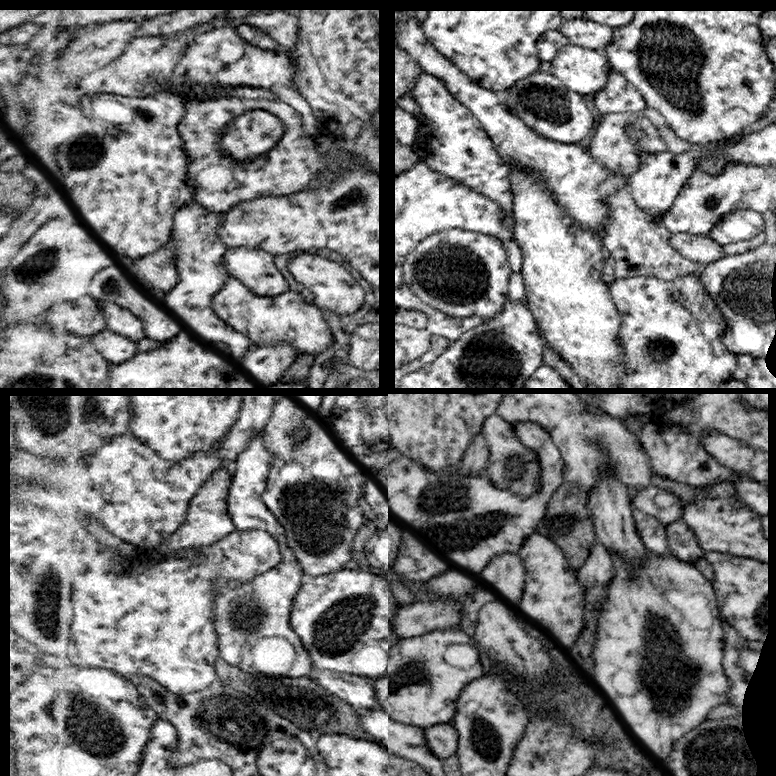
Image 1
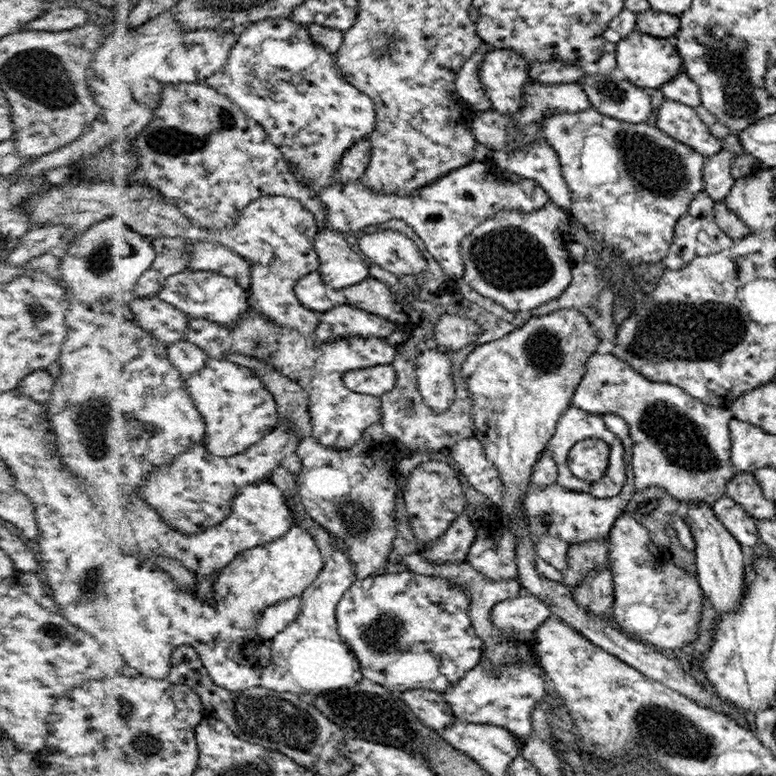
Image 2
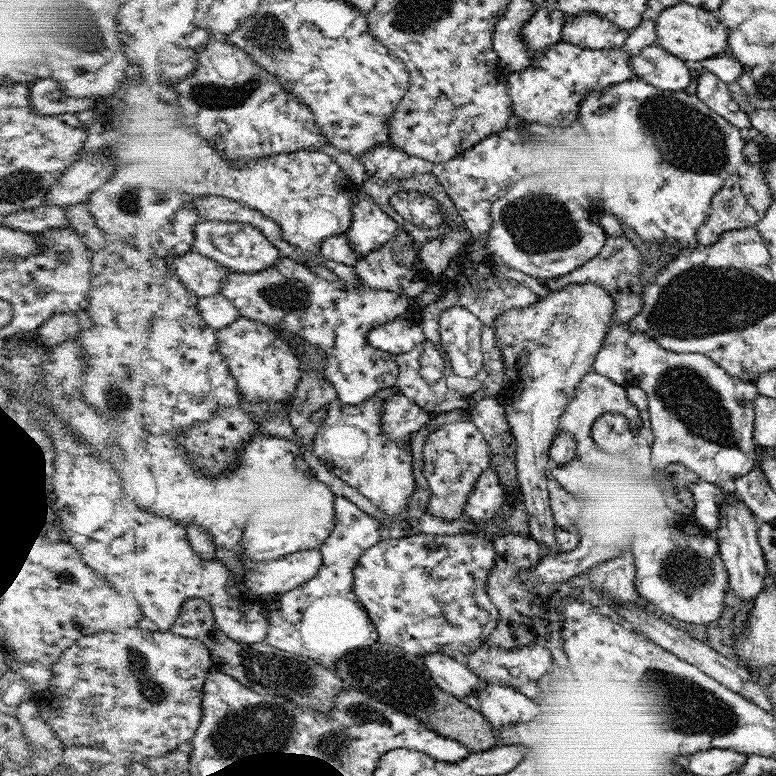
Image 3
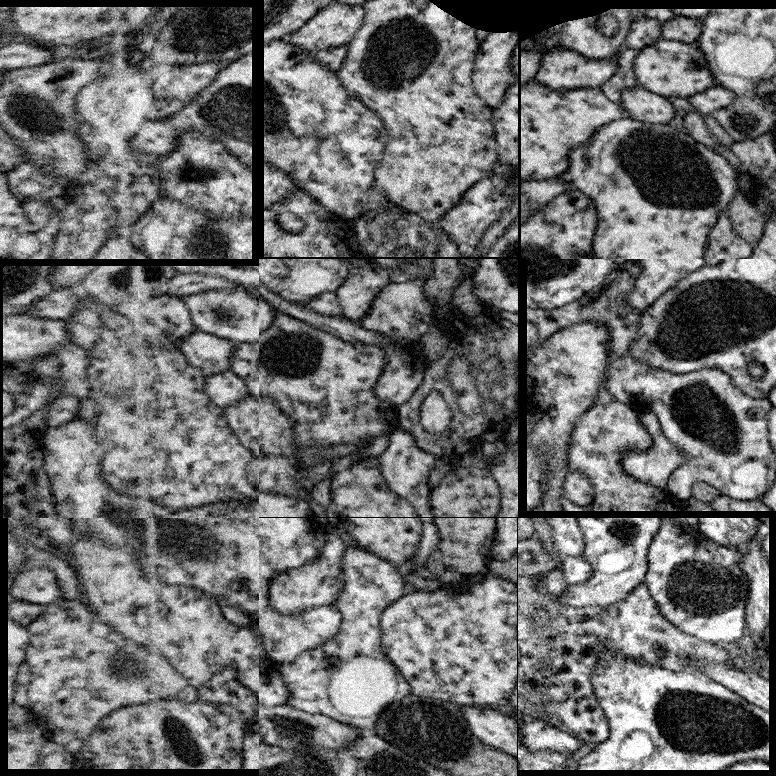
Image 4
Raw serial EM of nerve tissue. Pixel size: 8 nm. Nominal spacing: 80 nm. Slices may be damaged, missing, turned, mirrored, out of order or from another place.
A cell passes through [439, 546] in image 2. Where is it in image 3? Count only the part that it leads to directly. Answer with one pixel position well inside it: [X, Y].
[488, 495]

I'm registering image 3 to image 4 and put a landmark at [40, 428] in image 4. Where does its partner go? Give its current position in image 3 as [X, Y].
[36, 338]

